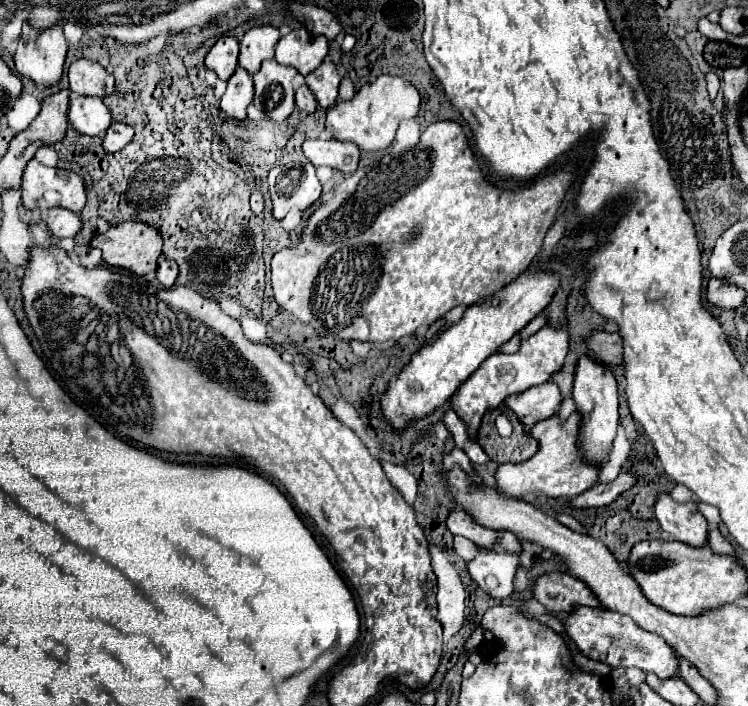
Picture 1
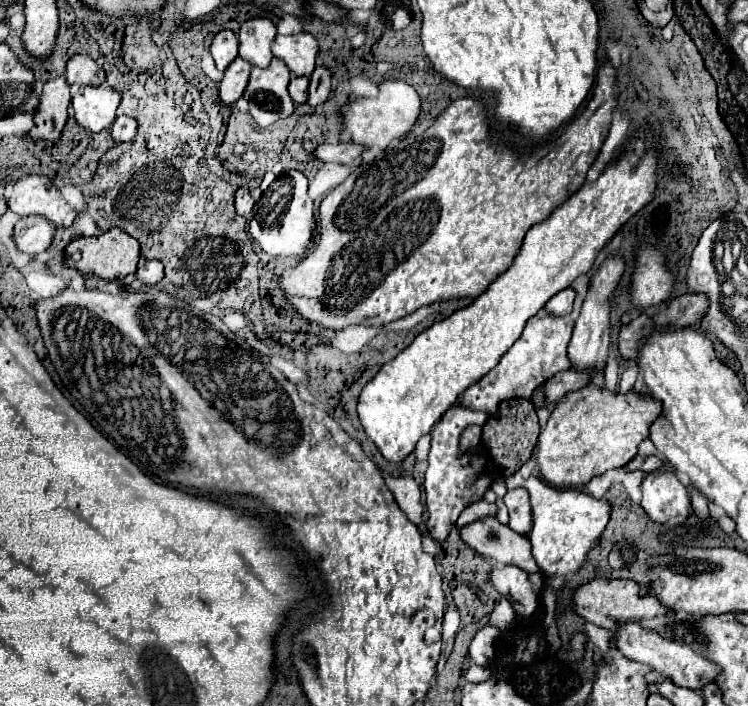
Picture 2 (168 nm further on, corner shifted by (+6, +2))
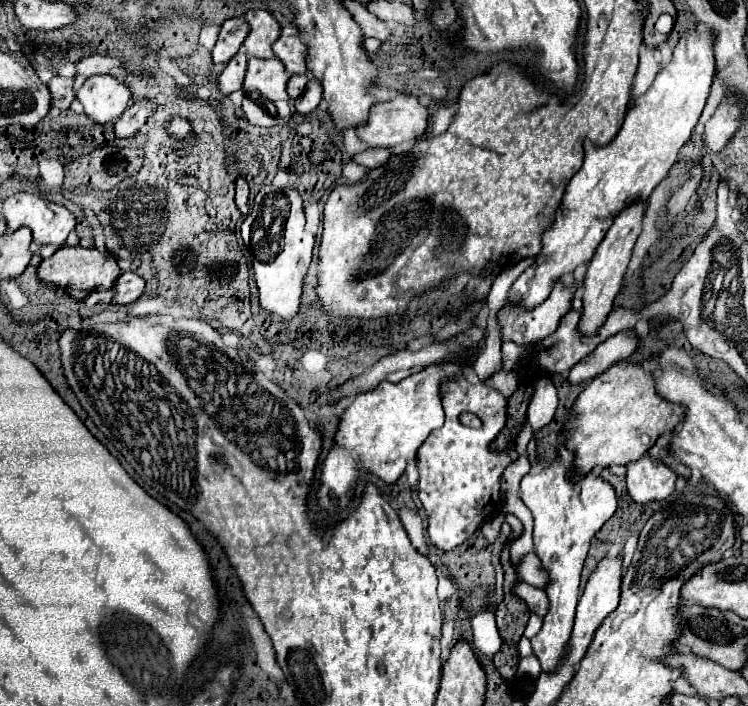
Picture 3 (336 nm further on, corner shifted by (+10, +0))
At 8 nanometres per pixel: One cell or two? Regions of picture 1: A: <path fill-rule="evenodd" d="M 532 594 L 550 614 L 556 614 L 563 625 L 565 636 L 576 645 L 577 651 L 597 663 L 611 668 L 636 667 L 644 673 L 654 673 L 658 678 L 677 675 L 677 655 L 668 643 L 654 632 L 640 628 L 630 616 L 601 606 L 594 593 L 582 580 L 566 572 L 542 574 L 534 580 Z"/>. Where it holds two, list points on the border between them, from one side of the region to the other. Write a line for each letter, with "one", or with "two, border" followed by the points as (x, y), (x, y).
A: two, border (600, 606), (575, 604), (568, 611), (556, 614)

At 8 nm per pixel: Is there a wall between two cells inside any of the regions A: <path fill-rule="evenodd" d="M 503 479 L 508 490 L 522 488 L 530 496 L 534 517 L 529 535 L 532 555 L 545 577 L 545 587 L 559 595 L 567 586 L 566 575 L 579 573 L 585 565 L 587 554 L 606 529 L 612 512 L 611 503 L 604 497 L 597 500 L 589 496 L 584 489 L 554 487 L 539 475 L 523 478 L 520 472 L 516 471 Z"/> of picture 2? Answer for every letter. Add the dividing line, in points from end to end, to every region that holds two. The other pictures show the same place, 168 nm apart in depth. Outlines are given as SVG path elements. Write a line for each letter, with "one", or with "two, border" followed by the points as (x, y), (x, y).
A: one

